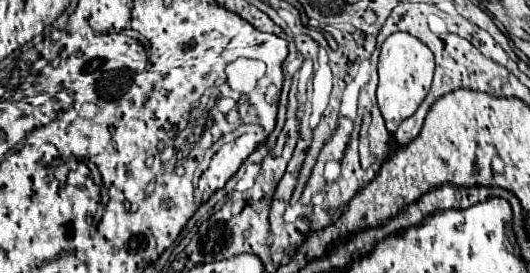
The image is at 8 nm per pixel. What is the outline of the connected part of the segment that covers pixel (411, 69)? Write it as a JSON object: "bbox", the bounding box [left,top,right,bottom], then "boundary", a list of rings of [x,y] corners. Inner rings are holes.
{"bbox":[378,32,434,136],"boundary":[[[394,32],[390,34],[382,48],[380,48],[380,62],[378,62],[378,108],[384,116],[384,122],[389,133],[394,136],[398,124],[412,116],[422,100],[426,98],[434,74],[434,54],[430,48],[420,42],[416,36],[408,32]]]}

